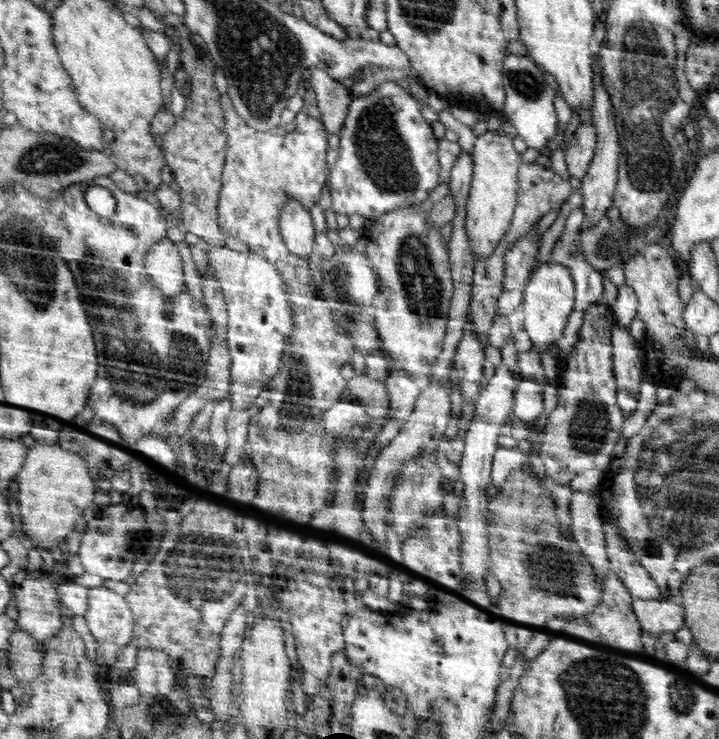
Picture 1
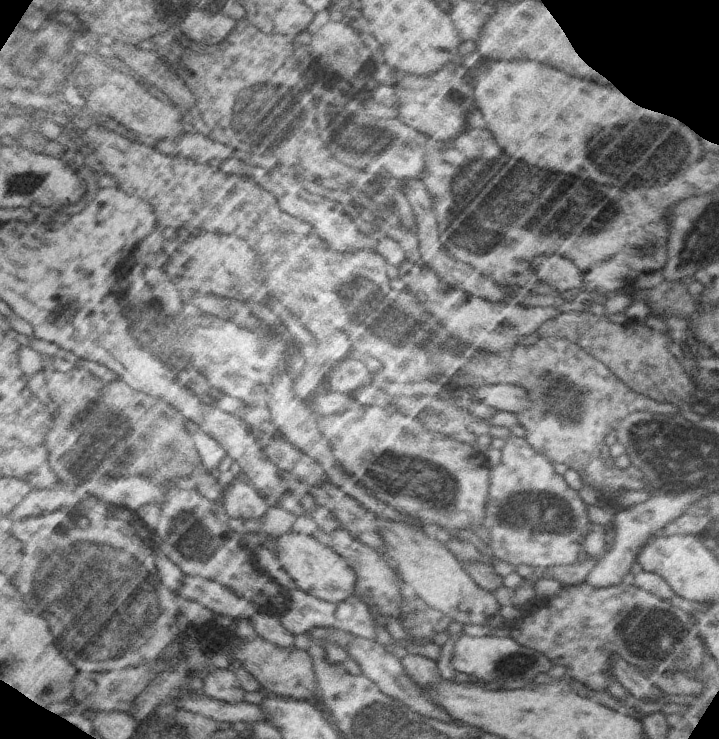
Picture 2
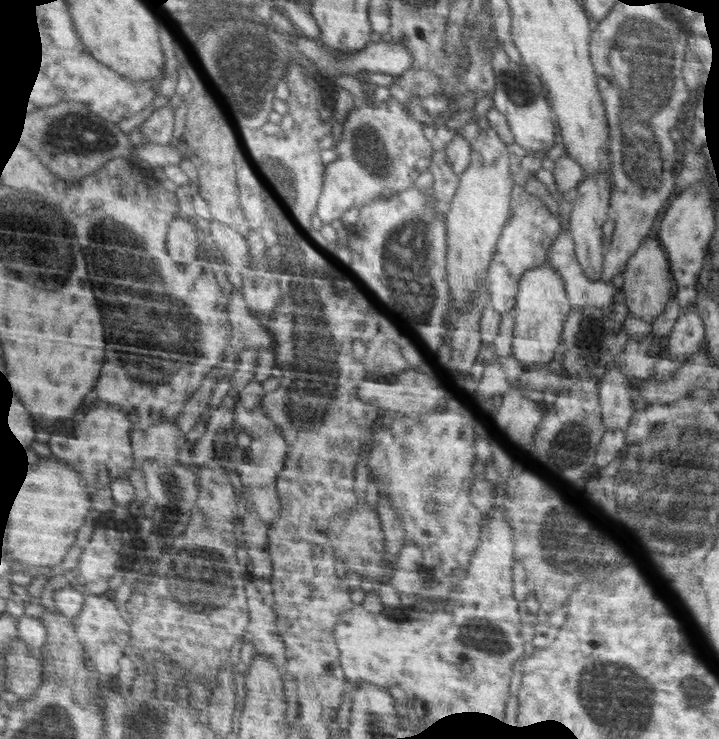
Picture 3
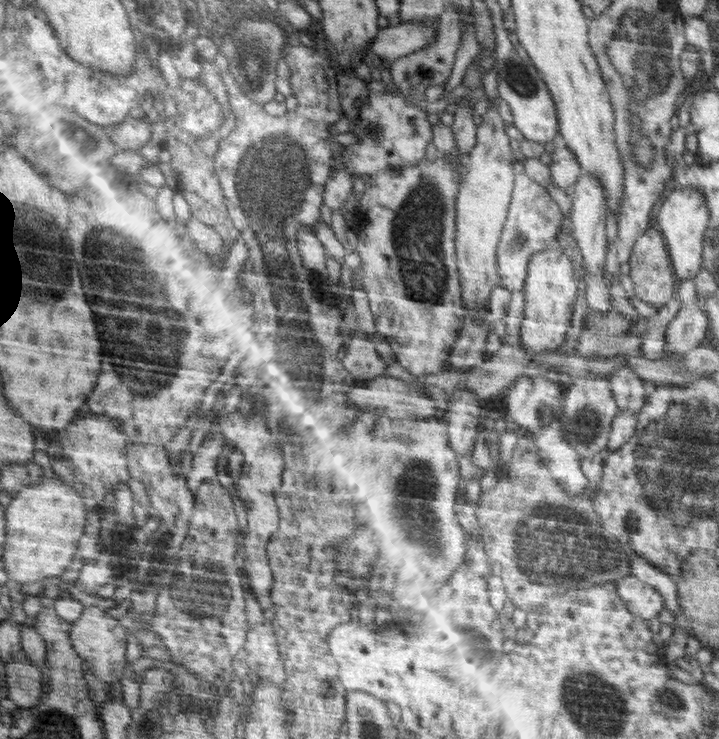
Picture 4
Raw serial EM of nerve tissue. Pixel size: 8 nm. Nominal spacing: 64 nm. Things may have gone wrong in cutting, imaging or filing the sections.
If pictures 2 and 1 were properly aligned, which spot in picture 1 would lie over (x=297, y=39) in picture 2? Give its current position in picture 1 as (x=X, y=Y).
(x=119, y=588)

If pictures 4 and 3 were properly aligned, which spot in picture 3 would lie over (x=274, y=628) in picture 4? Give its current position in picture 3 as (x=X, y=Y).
(x=274, y=617)

